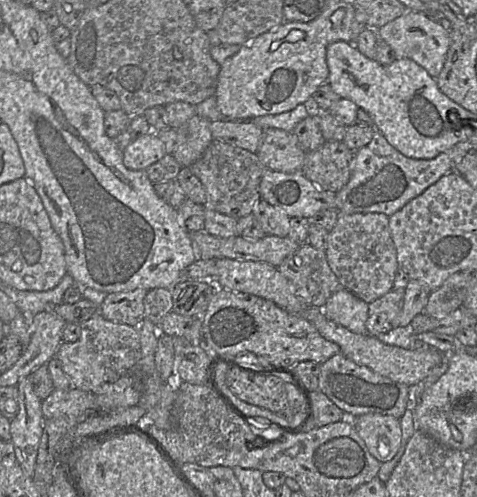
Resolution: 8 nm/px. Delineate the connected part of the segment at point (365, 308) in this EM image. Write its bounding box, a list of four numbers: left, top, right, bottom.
[322,287,369,334]

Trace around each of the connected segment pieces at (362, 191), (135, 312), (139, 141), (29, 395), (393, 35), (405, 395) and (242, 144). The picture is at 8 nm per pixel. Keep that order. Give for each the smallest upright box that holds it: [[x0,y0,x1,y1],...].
[[336,130,453,217],[101,291,148,327],[123,131,166,170],[10,377,45,477],[375,10,450,78],[319,353,411,419],[210,120,264,153]]

